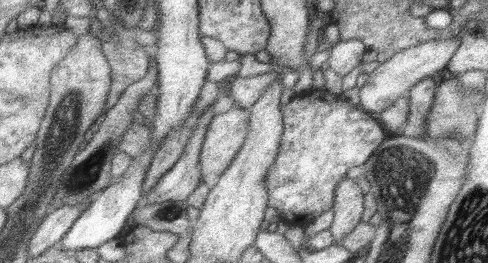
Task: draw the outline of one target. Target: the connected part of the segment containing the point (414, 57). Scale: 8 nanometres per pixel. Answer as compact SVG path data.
M454 36L454 38L448 38L448 40L424 42L424 44L418 44L418 46L396 52L388 62L382 62L374 72L368 74L368 80L360 88L360 104L358 104L358 108L378 116L382 110L392 106L396 102L396 98L406 94L414 84L418 84L420 80L432 76L438 70L444 70L448 66L450 58L458 52L460 42L462 42L460 36Z

